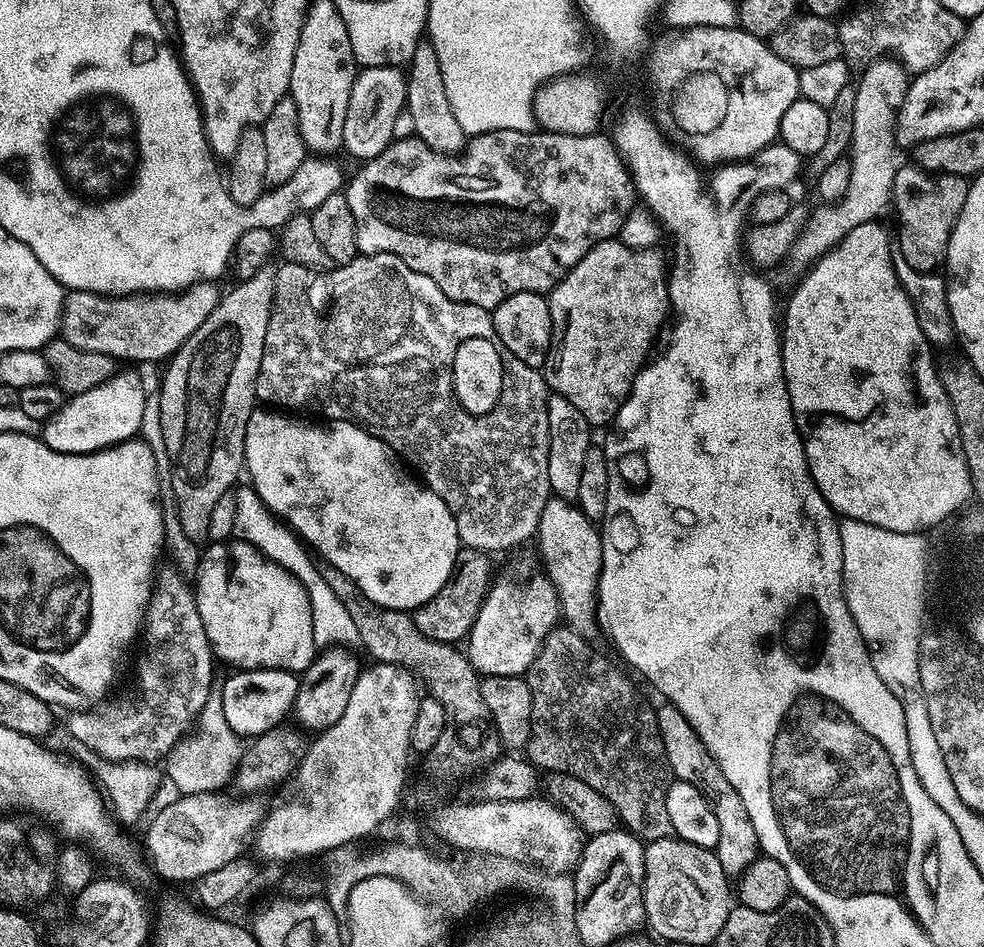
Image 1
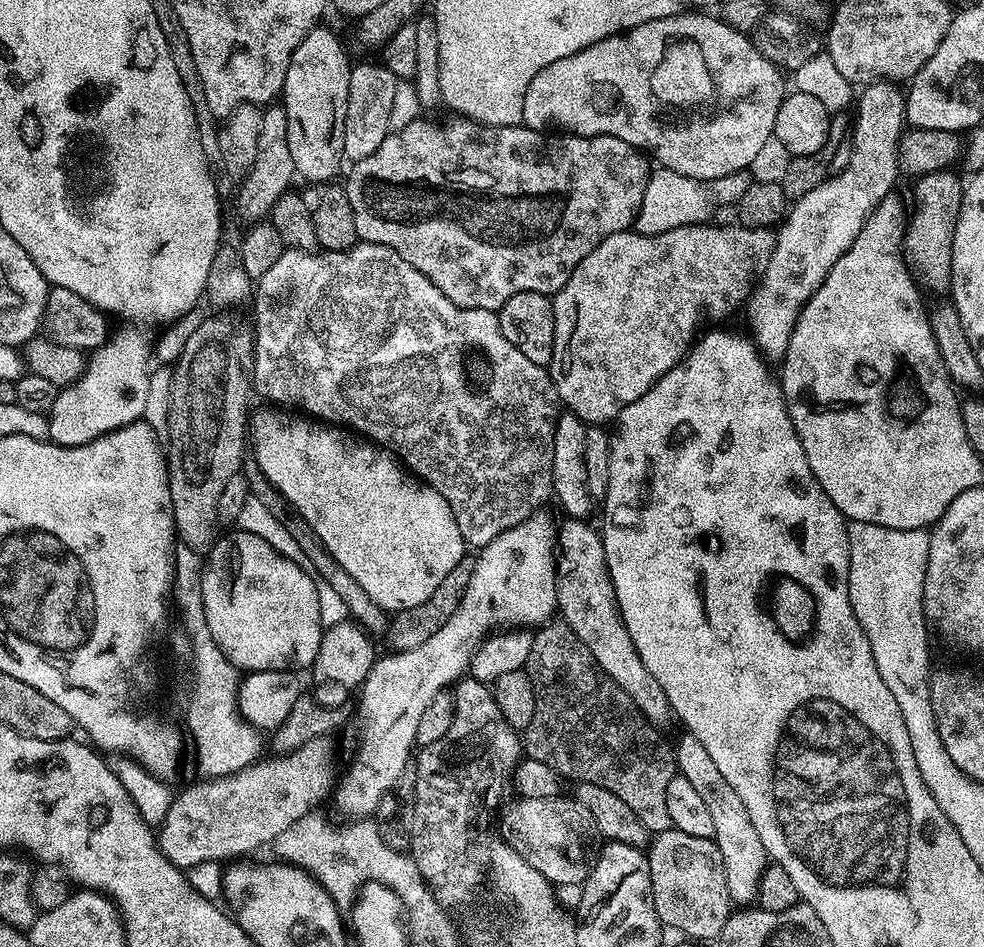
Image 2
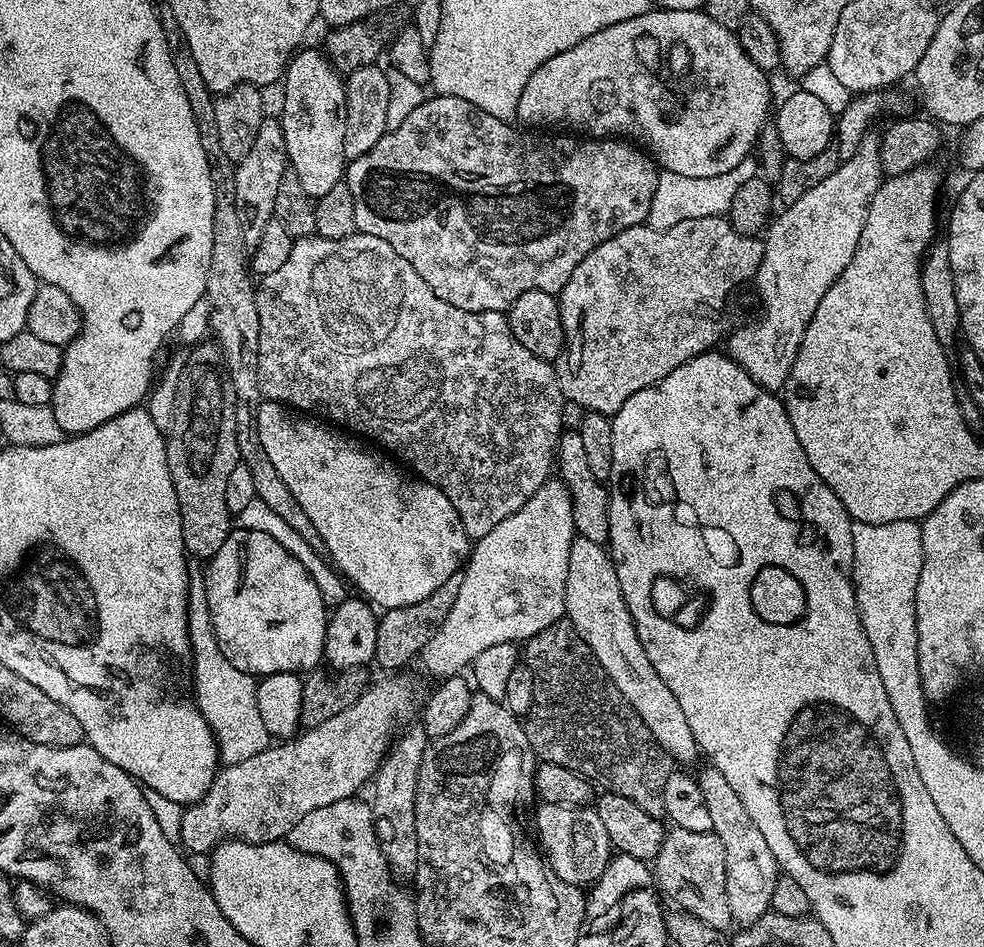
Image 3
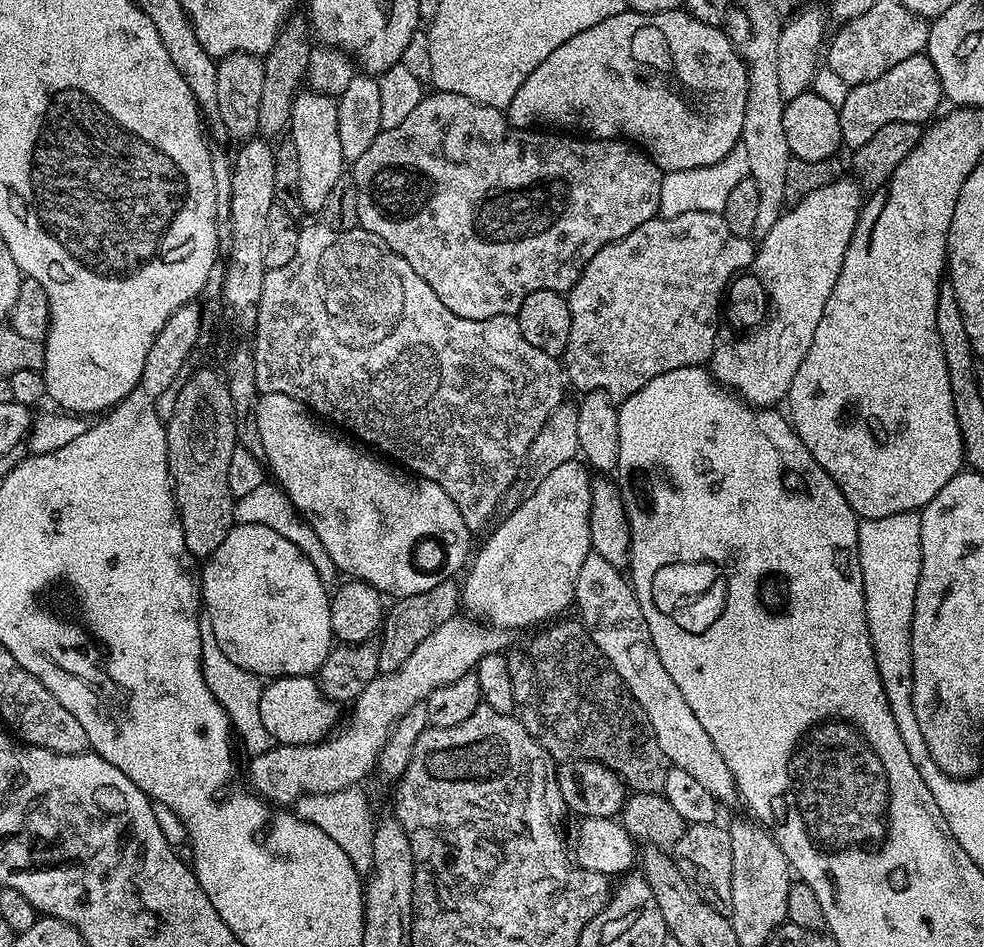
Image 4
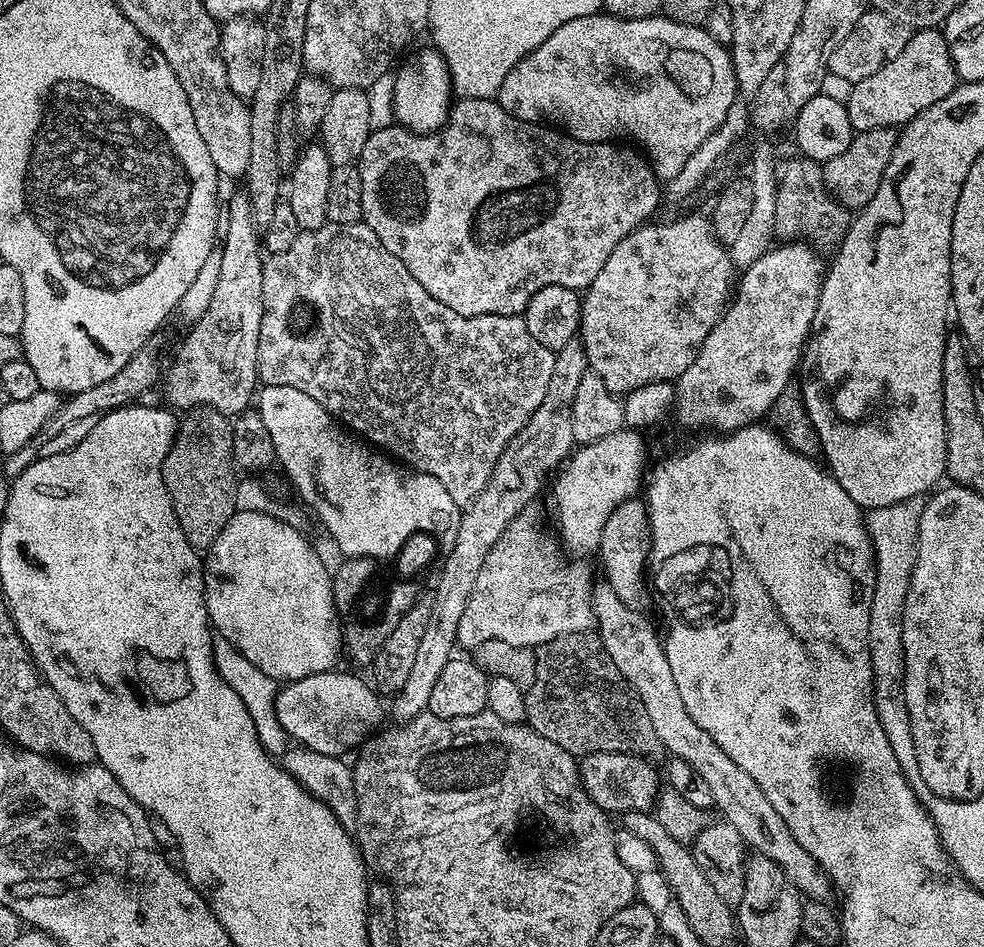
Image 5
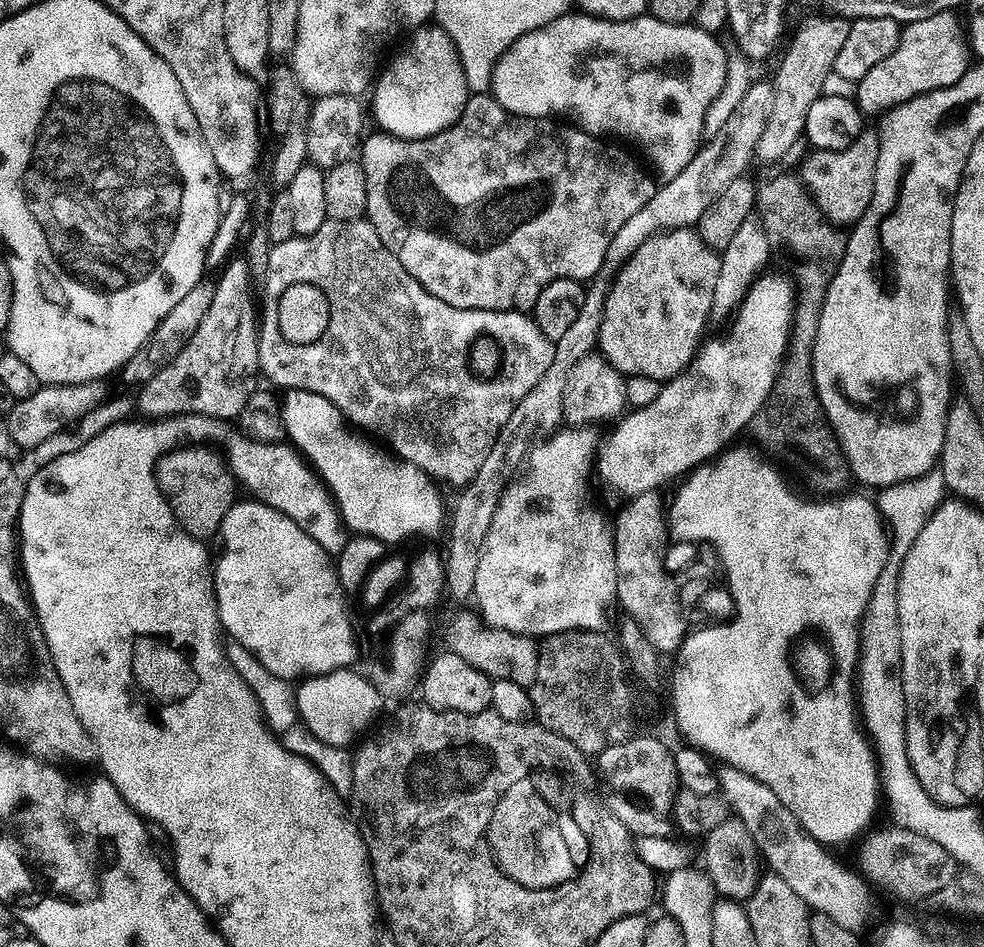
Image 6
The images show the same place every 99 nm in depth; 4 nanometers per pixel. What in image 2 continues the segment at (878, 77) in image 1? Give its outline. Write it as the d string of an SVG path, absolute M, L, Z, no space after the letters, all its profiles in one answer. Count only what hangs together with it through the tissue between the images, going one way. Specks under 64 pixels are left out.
M883 78L867 85L861 91L864 92L861 96L859 93L858 103L855 105L855 108L857 107L856 120L854 116L854 123L850 128L852 153L849 166L838 175L833 175L831 178L823 180L818 186L814 186L814 190L810 190L810 194L806 194L801 200L795 201L789 207L788 215L779 225L776 249L770 258L770 266L766 266L763 276L755 285L750 297L752 322L756 326L755 343L759 349L761 346L770 356L783 357L790 342L790 334L798 322L805 302L816 293L818 286L834 266L834 262L838 262L838 258L842 258L842 254L846 254L846 250L850 250L854 238L858 238L866 218L870 218L870 214L878 206L878 202L882 202L882 198L893 195L895 188L892 187L896 184L896 175L901 175L902 172L900 141L906 128L904 114L906 96L903 91L900 93L896 88L899 87L895 83Z

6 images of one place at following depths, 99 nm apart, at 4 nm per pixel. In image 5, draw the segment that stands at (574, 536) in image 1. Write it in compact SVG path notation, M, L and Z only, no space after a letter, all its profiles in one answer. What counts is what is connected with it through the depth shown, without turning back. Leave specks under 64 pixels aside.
M600 582L592 590L592 609L596 615L598 635L602 646L606 646L606 654L622 670L622 678L632 684L637 694L642 698L646 706L646 714L654 722L654 734L662 742L665 753L682 758L684 762L690 762L702 779L710 786L712 803L715 811L720 811L723 819L738 834L742 834L745 845L753 853L770 858L782 866L786 878L794 885L801 897L810 900L829 899L828 895L834 892L834 885L825 874L824 870L816 865L816 859L790 834L786 822L778 818L778 810L770 806L768 796L762 794L758 782L690 718L688 707L682 703L682 694L678 690L678 682L674 682L674 670L670 662L666 662L664 642L661 633L656 633L656 628L647 620L644 612L634 610L614 594L614 590L607 582Z

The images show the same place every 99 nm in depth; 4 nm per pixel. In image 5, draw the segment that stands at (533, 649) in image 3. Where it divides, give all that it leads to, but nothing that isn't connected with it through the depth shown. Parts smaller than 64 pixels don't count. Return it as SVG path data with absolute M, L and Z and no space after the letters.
M595 631L558 634L534 651L534 686L524 694L529 728L562 746L573 758L595 752L632 752L645 758L665 755L642 698L622 678L622 670L614 666Z

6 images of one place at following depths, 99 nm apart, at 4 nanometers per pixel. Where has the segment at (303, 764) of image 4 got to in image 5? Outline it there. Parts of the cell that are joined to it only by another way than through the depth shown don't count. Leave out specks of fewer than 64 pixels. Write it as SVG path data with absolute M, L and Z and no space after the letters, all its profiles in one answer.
M528 510L521 512L502 534L502 538L498 538L498 542L492 547L490 554L486 554L486 562L482 562L482 571L478 573L478 582L474 582L474 594L470 594L470 602L466 602L466 611L462 613L462 622L458 622L456 642L461 649L475 650L478 646L482 646L491 640L501 640L502 642L510 642L510 646L522 646L535 650L539 644L550 642L550 638L558 638L558 634L586 632L596 624L596 615L592 609L594 579L592 580L591 570L584 565L585 561L580 558L573 559L573 564L564 564L563 558L548 545L547 538L540 533L540 528L536 525L536 520L530 513L531 511Z

